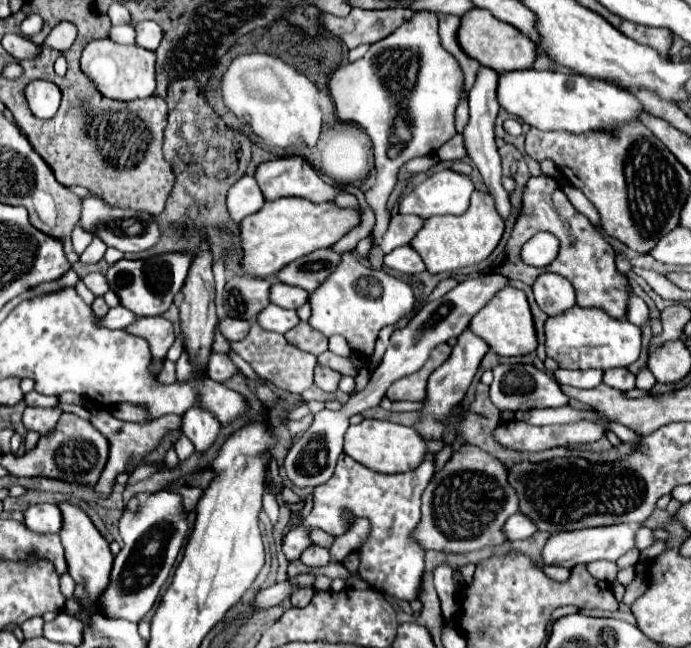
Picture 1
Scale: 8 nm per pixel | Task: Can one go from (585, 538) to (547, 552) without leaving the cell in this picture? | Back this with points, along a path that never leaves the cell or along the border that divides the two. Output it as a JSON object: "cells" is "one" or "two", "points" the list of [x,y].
{"cells":"one","points":[[566,542]]}

